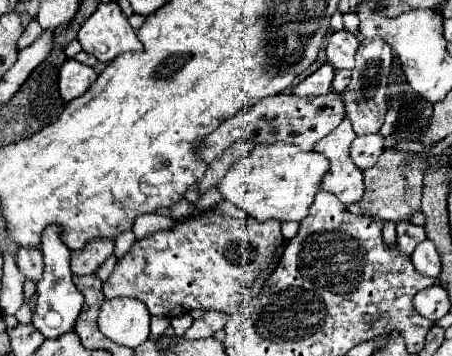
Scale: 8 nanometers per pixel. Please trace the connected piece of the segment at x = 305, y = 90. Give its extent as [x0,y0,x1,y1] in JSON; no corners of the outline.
[293,63,335,95]

